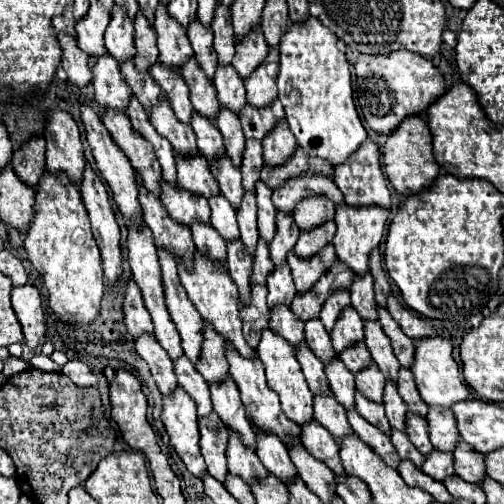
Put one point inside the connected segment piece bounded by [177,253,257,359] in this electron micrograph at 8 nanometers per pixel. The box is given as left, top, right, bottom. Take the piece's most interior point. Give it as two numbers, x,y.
213,293

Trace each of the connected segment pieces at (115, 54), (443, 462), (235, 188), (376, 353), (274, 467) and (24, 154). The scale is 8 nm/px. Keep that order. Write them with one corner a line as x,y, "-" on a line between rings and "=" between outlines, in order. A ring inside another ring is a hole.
113,7
111,23
105,33
105,47
117,63
131,61
135,57
135,41
133,41
133,21
125,15
123,9
=
435,451
433,455
427,455
425,463
423,463
423,473
433,477
435,481
445,481
447,477
455,477
453,455
451,453
439,453
439,451
=
223,157
223,161
215,163
211,167
211,173
213,177
217,179
219,183
219,189
221,189
221,195
235,207
239,209
241,201
243,201
243,195
245,195
245,189
241,185
241,171
229,161
229,157
=
377,321
365,323
365,345
371,351
371,357
377,363
379,371
387,379
397,383
397,379
399,379
399,367
401,365
399,365
399,361
397,361
397,357
393,353
389,337
383,333
383,329
381,329
381,325
=
255,429
255,433
257,433
257,457
263,461
263,465
271,475
279,477
285,485
291,485
299,477
299,473
285,445
273,433
265,433
261,429
=
35,137
23,147
15,149
11,165
23,183
27,183
31,189
37,189
37,183
45,173
45,139

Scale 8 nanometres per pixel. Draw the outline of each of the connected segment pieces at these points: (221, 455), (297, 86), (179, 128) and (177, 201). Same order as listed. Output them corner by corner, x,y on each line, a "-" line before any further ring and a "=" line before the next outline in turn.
215,411
207,417
199,417
199,431
201,431
199,445
201,445
201,453
205,457
205,463
207,463
207,471
211,477
215,477
217,481
223,483
229,475
227,457
225,457
229,431
219,421
=
309,17
303,23
291,23
281,39
279,55
279,101
285,107
285,117
297,145
309,157
325,159
333,167
345,163
347,157
351,157
351,153
355,153
367,139
367,133
353,101
351,69
345,53
337,49
335,33
315,17
=
161,99
159,107
155,107
151,111
151,123
157,129
157,133
161,137
165,137
179,155
183,155
183,157
197,155
195,133
193,133
191,125
183,125
179,119
175,119
167,101
=
163,181
163,197
161,203
167,207
169,217
185,227
191,227
193,223
211,223
211,209
205,197
193,195
189,191
183,191
179,187
171,189
171,185
167,185

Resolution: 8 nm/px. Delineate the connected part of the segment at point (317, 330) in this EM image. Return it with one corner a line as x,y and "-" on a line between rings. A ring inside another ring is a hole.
319,319
307,321
307,325
305,325
305,337
307,337
307,347
317,355
317,359
321,363
331,363
331,361
339,359
339,355
335,353
333,345
331,345
331,337
323,329
323,323

